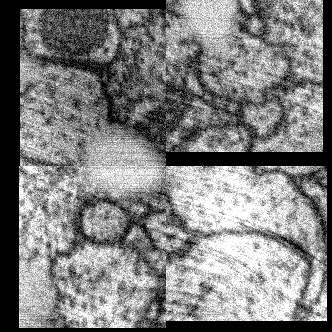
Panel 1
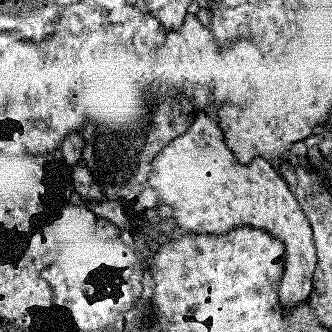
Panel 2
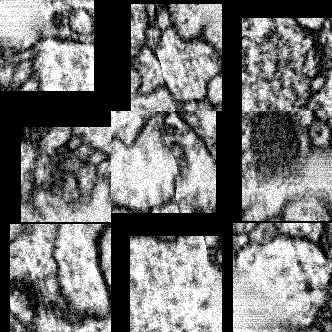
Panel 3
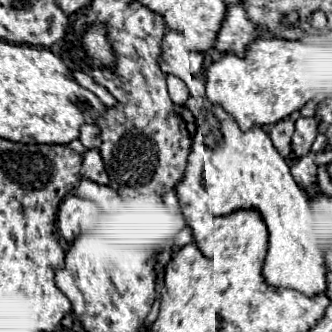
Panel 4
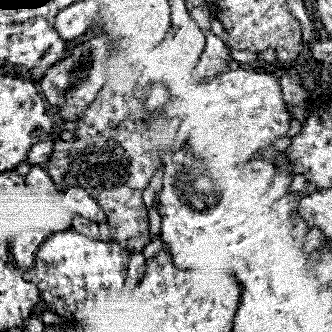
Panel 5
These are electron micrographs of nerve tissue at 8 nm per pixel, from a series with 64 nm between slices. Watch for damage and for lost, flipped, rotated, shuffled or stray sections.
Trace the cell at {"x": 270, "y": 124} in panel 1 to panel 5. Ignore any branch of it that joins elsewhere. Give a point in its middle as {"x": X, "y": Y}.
{"x": 214, "y": 60}

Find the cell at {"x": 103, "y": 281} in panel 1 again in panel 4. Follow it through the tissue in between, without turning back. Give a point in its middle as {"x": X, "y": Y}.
{"x": 110, "y": 299}

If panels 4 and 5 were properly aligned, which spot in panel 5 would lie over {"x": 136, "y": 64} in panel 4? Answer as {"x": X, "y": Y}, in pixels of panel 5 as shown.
{"x": 111, "y": 90}

